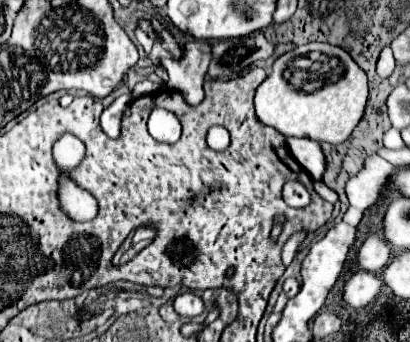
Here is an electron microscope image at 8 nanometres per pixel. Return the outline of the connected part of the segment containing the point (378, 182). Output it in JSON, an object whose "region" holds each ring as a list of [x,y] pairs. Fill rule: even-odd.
{"region":[[[378,154],[368,156],[364,160],[364,168],[354,178],[350,178],[346,184],[349,208],[356,206],[365,212],[370,206],[375,205],[392,170],[394,166],[386,162],[384,158],[380,158]]]}

